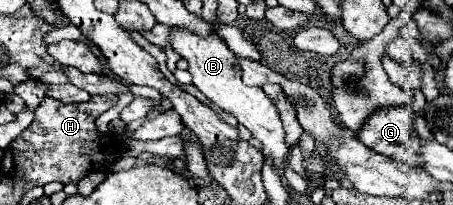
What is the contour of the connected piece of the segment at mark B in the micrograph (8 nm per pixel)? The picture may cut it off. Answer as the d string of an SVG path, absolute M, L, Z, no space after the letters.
M182 27L172 29L170 41L174 51L180 57L188 59L188 71L194 77L192 83L222 111L232 113L240 121L240 125L244 125L252 133L252 137L256 137L262 143L262 153L266 157L272 157L276 171L280 173L280 177L284 177L286 169L290 167L290 145L286 143L286 133L278 109L274 107L274 101L260 87L248 87L242 83L238 75L238 67L234 67L234 55L226 47L226 43L218 35L210 35L202 39Z

